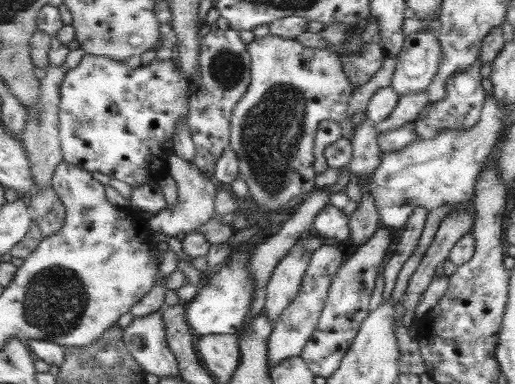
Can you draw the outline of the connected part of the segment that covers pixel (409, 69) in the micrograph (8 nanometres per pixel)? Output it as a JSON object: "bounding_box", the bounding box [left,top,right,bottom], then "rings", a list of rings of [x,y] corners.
{"bounding_box":[390,28,444,96],"rings":[[[429,28],[405,36],[402,50],[395,60],[390,86],[399,96],[418,94],[432,83],[444,54],[437,34]]]}

